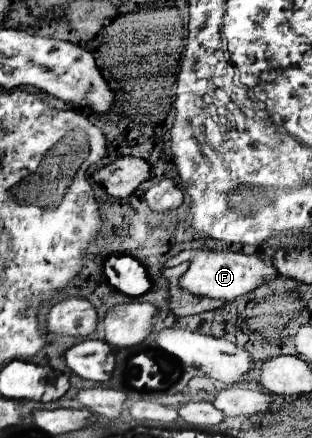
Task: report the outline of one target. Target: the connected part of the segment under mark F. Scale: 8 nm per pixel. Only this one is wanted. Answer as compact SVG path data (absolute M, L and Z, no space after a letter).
M186 249L178 255L170 257L164 267L178 265L182 261L192 261L190 269L180 277L180 289L196 295L196 297L210 297L210 299L236 299L252 289L256 289L264 279L276 277L276 269L272 265L266 265L256 255L244 255L244 253L230 253L230 251L208 251L208 249Z

